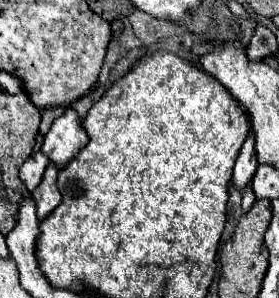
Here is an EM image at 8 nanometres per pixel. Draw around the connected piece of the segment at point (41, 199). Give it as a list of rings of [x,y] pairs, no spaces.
[[[50,163],[46,173],[44,173],[44,179],[42,183],[32,191],[32,197],[36,201],[36,215],[38,215],[38,221],[42,221],[44,217],[48,217],[48,213],[60,205],[62,201],[62,195],[56,187],[56,177],[58,177],[58,169]]]

